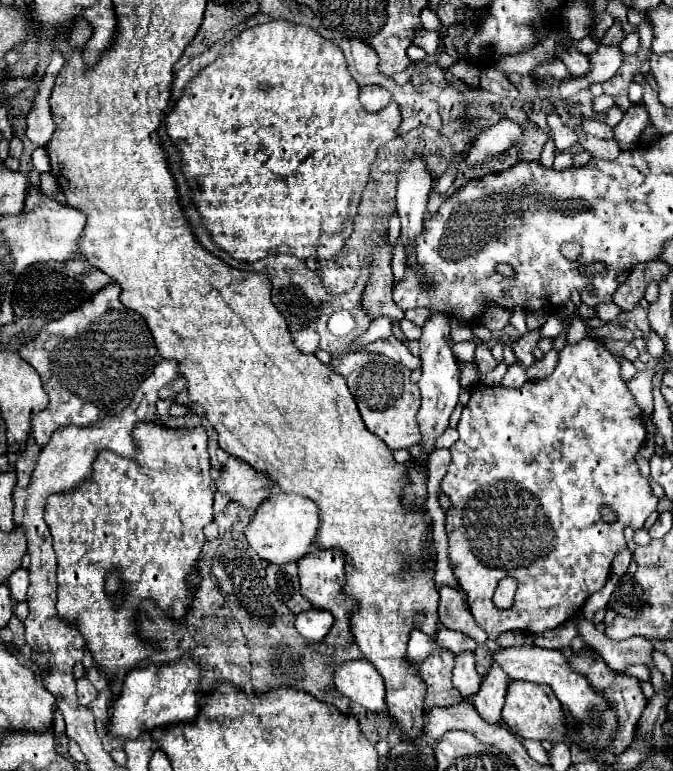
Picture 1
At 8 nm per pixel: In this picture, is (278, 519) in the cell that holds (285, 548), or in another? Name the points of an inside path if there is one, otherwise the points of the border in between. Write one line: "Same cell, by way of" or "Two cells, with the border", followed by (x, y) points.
Same cell, by way of (288, 546)

